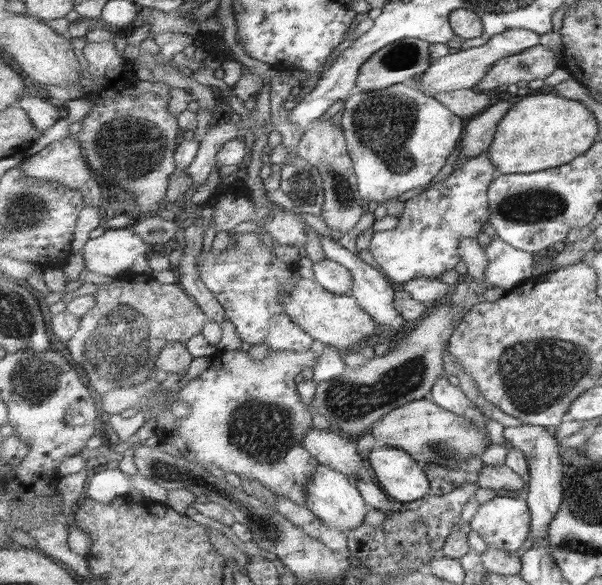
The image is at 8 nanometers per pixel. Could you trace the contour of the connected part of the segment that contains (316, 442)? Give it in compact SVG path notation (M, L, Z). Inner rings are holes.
M309 427L303 446L319 460L319 463L341 471L354 481L364 475L363 457L359 455L356 442L330 428Z

